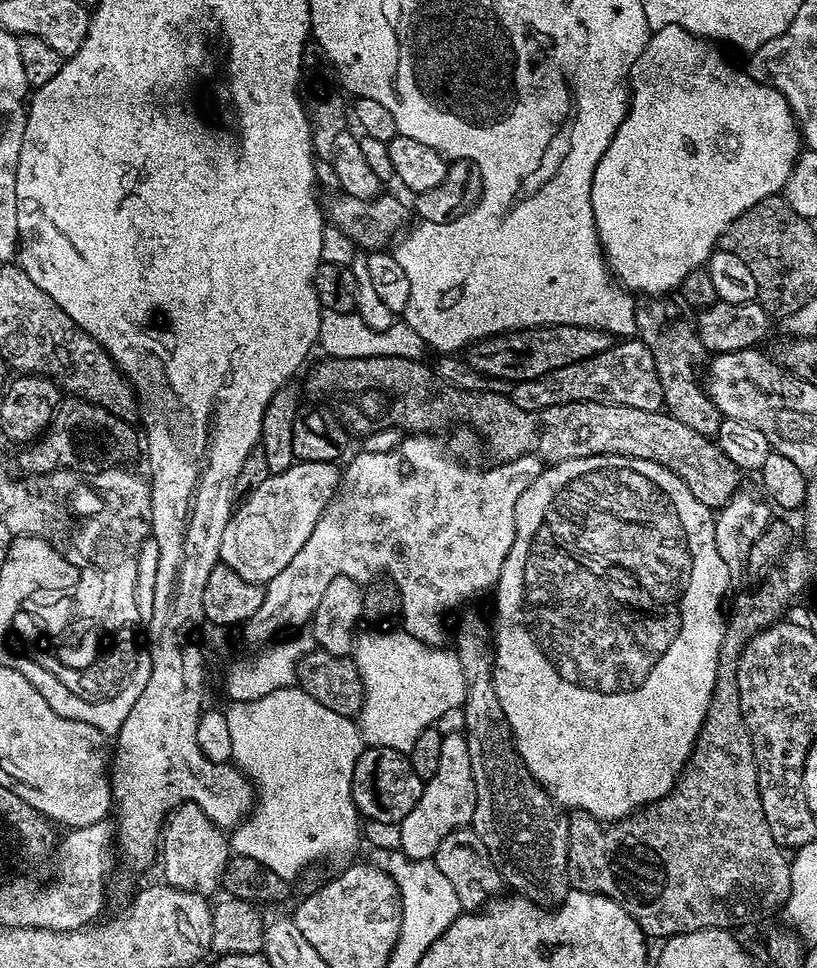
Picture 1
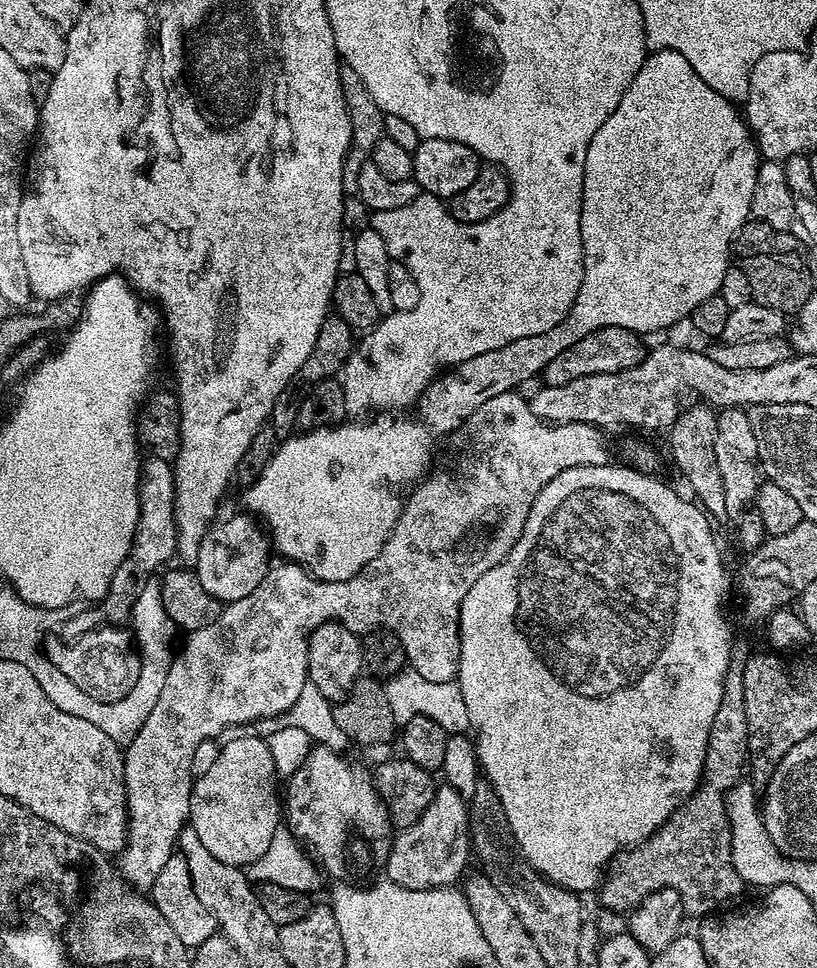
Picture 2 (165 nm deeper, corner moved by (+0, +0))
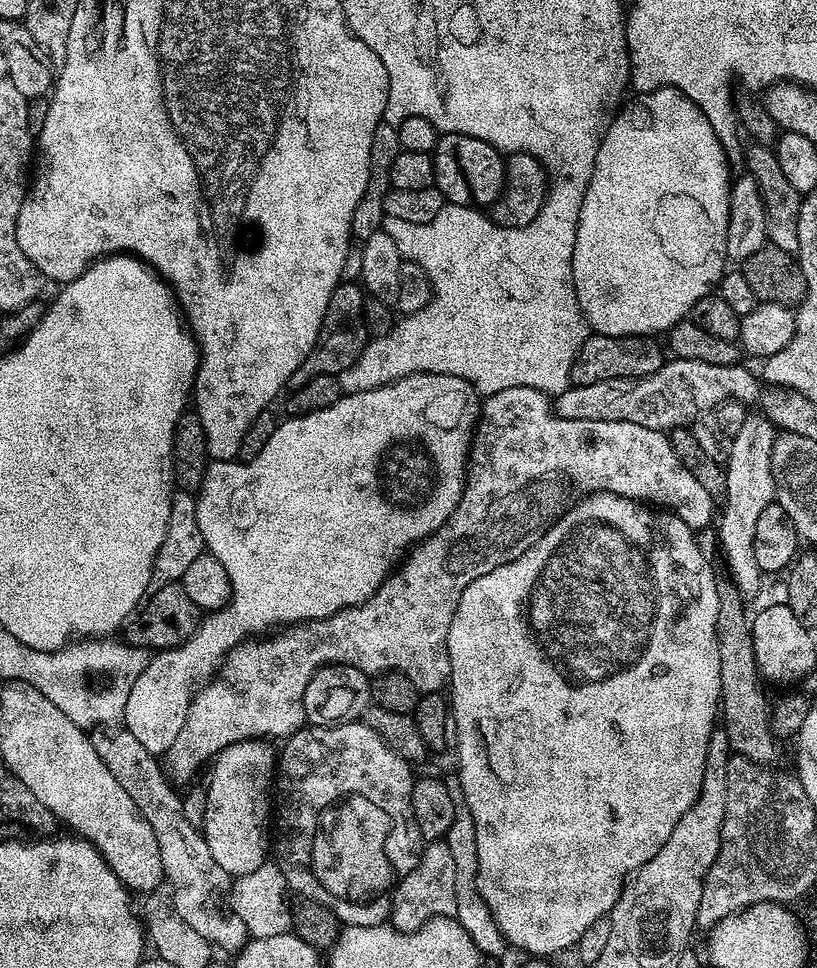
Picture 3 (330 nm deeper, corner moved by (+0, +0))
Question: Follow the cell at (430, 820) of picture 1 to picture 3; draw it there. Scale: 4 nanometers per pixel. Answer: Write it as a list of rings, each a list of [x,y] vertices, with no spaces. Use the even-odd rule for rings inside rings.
[[[428,842],[423,845],[415,870],[406,874],[392,889],[390,897],[390,924],[397,932],[416,932],[435,916],[455,917],[454,857],[447,842]]]

